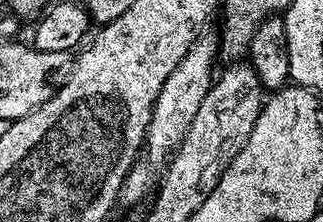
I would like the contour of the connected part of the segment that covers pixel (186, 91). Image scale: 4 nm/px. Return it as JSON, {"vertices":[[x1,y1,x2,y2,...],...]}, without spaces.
{"vertices":[[207,28,195,38,192,48,184,52,180,64,172,68,172,76,164,80,164,88,160,88,160,96,156,96,156,104,152,108,152,116,146,126,146,140,142,144,138,159,134,161,134,167,128,172,122,185,121,205,134,206,138,201,151,197,174,151,184,140,188,128,192,128,192,120,216,77,214,61,219,61,220,58,220,38,215,31,213,34,212,30]]}

